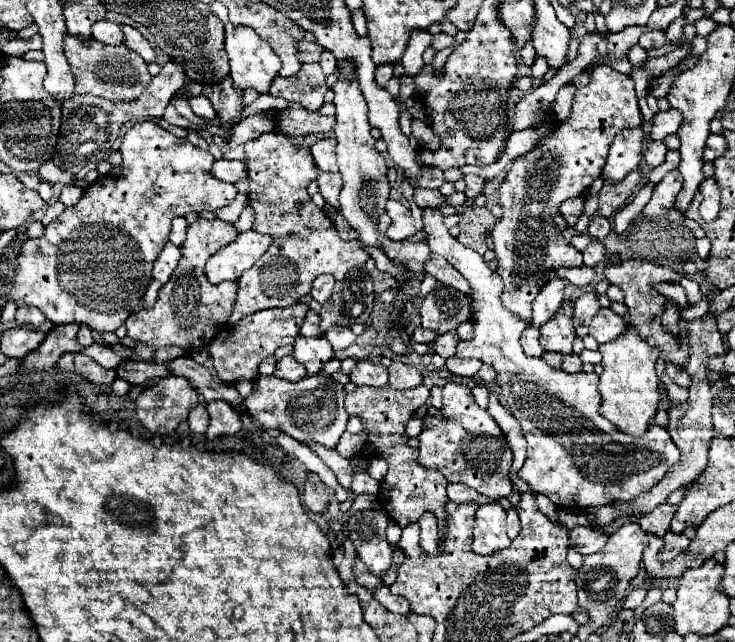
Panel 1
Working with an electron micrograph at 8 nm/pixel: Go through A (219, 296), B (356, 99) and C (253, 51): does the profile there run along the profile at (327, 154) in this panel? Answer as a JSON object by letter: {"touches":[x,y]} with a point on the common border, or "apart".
{"A":"apart","B":{"touches":[336,154]},"C":"apart"}

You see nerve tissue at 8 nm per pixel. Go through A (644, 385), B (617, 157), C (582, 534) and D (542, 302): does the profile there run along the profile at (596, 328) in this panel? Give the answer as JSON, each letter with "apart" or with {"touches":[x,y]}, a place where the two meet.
{"A":{"touches":[615,338]},"B":"apart","C":"apart","D":"apart"}

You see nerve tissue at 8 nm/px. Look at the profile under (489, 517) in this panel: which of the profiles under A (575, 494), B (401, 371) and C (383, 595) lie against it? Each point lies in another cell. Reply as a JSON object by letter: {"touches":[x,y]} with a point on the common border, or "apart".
{"A":"apart","B":"apart","C":"apart"}

